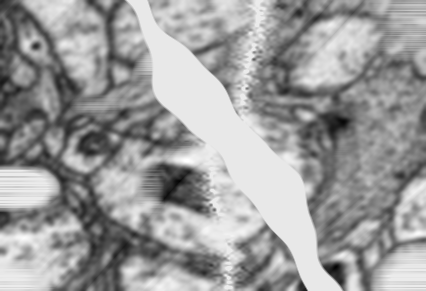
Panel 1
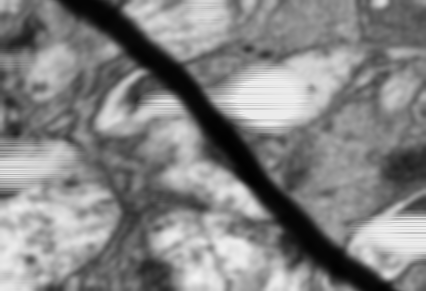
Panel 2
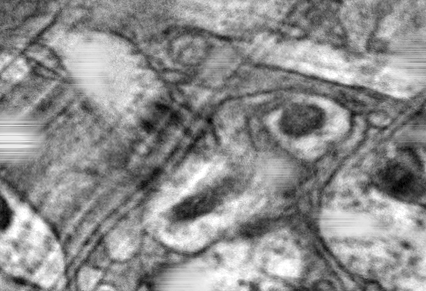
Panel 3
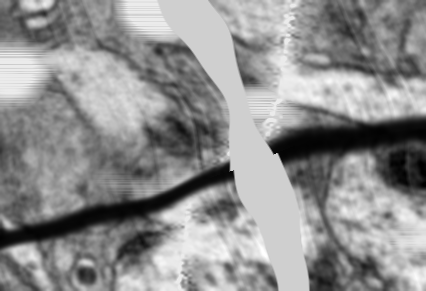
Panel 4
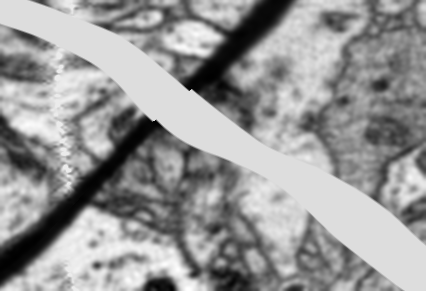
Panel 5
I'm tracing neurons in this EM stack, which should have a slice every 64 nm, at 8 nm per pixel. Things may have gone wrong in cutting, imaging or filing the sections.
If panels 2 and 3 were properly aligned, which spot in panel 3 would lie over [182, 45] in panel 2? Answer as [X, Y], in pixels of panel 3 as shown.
[229, 17]

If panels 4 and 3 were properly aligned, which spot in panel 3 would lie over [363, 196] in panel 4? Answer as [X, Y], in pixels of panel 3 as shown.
[360, 210]

